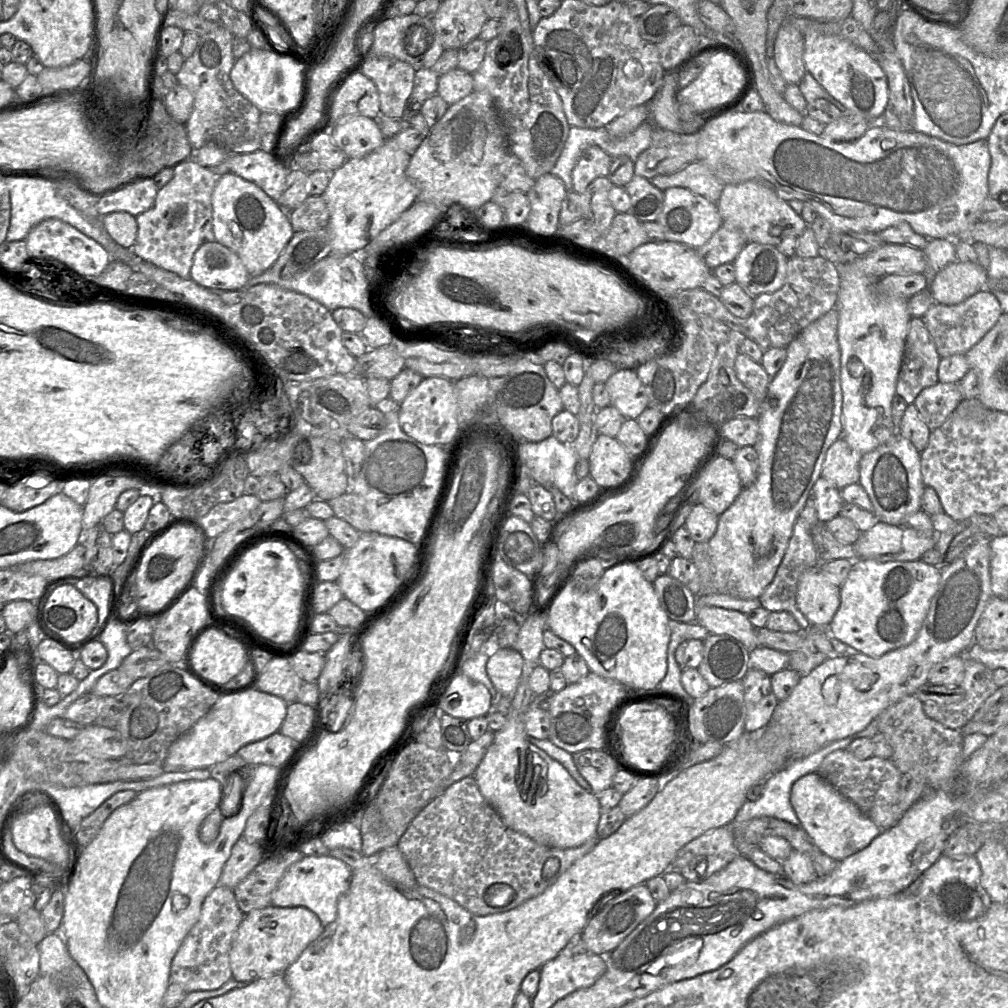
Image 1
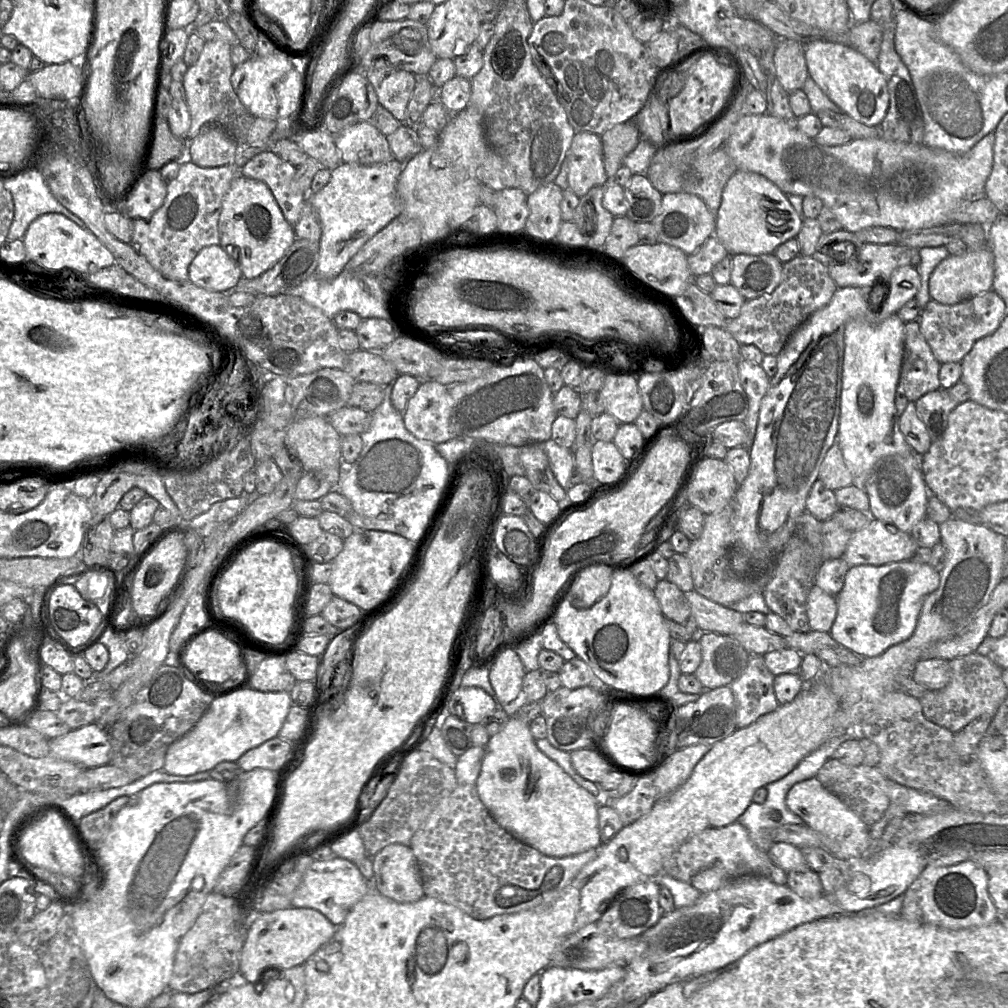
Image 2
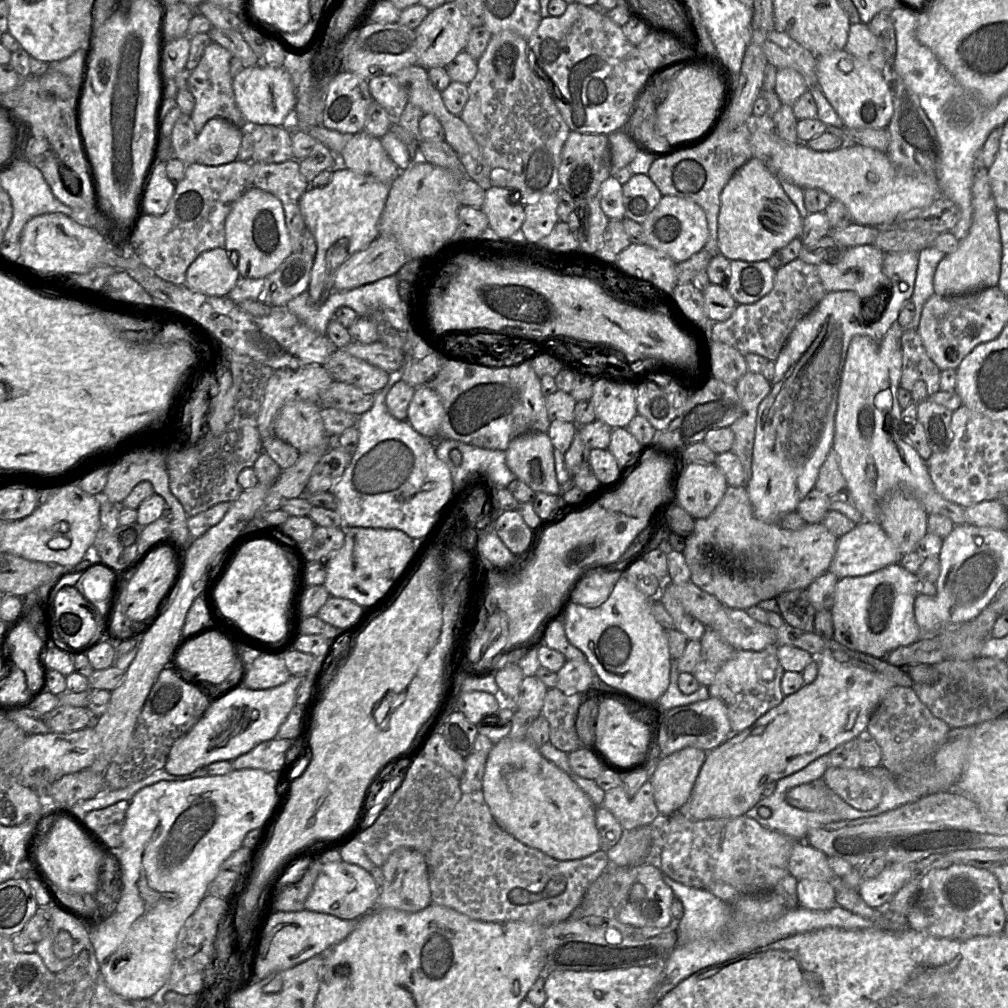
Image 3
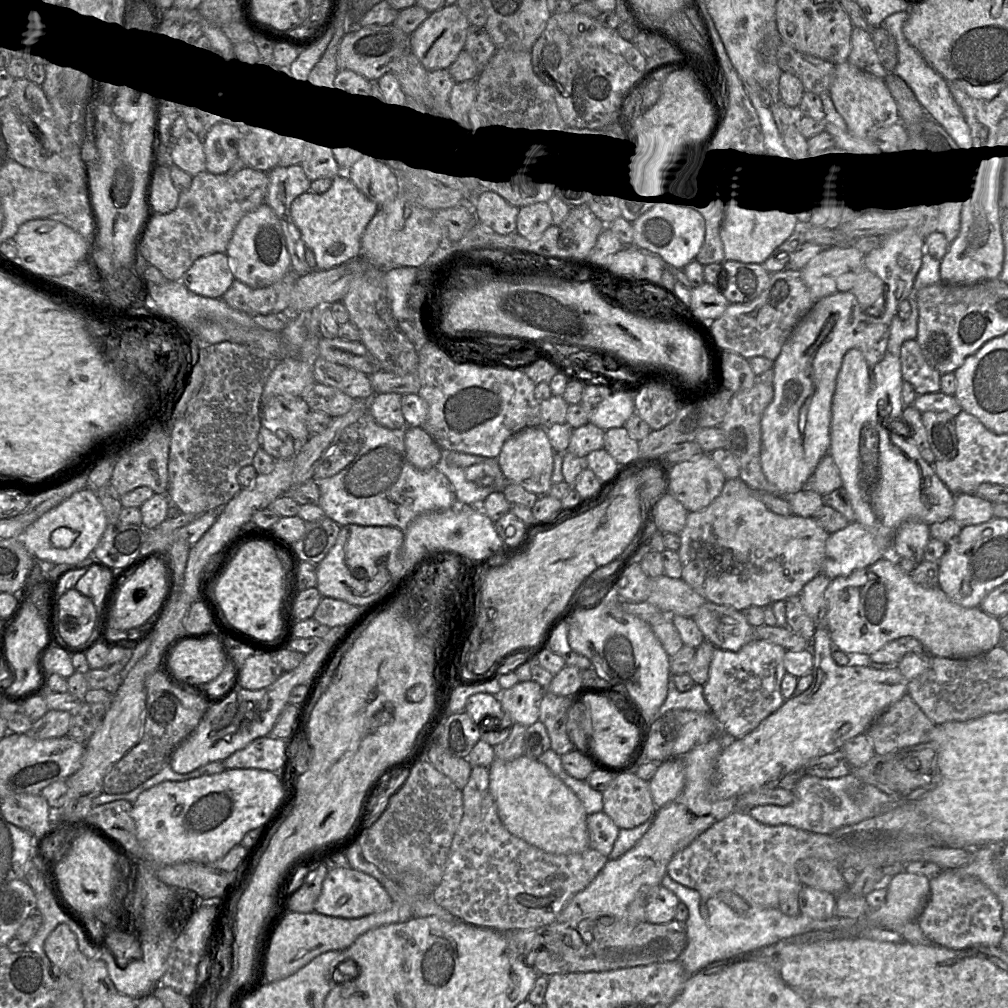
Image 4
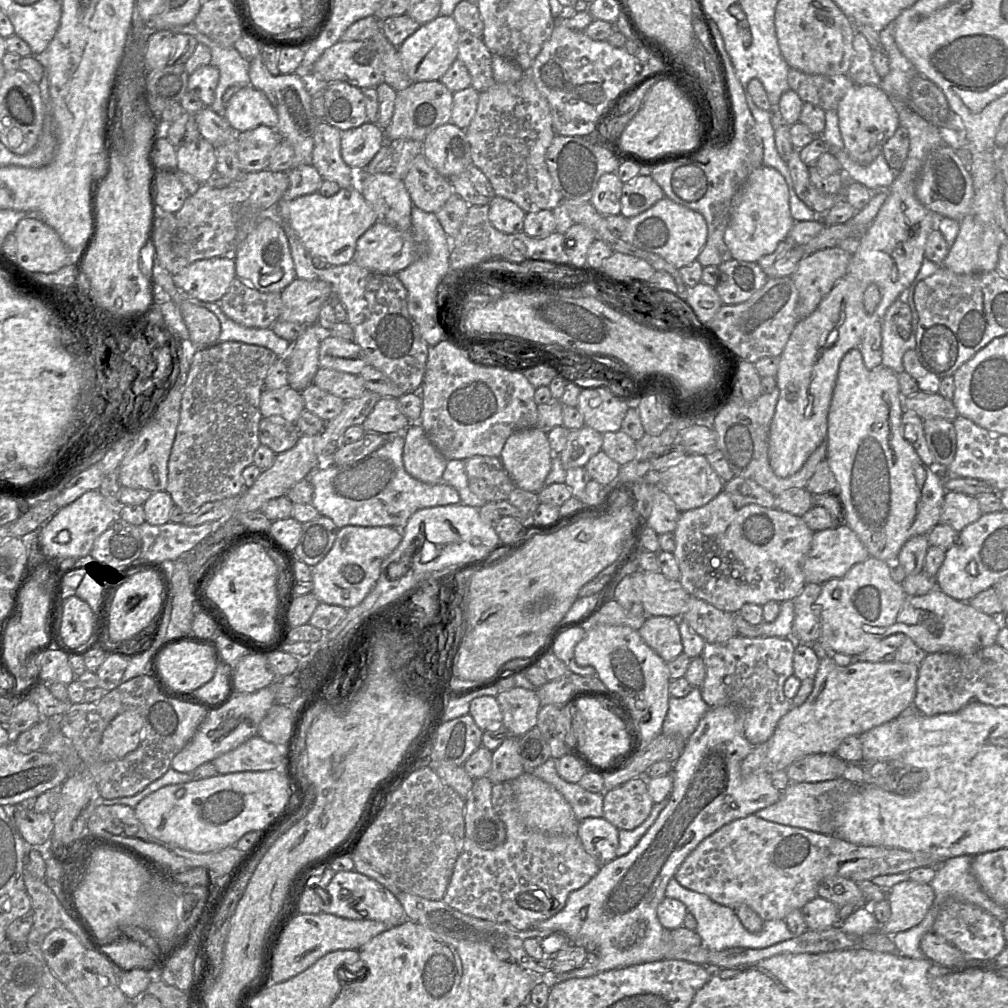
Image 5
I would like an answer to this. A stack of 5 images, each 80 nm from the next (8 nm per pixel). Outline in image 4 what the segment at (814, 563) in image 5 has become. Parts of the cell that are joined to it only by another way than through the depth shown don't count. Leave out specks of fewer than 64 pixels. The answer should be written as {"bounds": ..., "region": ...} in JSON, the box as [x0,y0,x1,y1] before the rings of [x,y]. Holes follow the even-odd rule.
{"bounds":[821,522,885,579],"region":[[[850,522],[844,529],[829,534],[821,573],[830,579],[848,576],[854,570],[874,564],[885,555],[865,526]]]}

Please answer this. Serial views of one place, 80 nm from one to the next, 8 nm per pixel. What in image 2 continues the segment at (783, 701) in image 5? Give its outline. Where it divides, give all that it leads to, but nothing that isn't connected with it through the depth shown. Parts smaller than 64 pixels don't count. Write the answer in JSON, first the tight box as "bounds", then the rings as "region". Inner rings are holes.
{"bounds":[730,655,778,729],"region":[[[751,655],[741,676],[730,685],[736,703],[737,729],[751,725],[761,716],[778,708],[774,678],[763,656]]]}

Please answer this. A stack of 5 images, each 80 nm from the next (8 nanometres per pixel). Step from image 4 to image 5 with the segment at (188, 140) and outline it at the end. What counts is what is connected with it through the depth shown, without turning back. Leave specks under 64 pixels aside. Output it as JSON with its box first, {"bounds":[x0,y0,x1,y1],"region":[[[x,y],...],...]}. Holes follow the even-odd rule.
{"bounds":[177,137,215,184],"region":[[[203,137],[177,148],[177,170],[194,177],[200,184],[215,176],[215,147]]]}

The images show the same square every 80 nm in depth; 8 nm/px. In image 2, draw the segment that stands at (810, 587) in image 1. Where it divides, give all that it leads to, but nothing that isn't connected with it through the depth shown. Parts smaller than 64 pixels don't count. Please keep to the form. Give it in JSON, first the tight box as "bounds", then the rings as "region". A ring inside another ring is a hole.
{"bounds":[807,585,836,632],"region":[[[814,585],[807,598],[807,616],[810,629],[830,632],[836,614],[836,596],[829,595],[817,585]]]}

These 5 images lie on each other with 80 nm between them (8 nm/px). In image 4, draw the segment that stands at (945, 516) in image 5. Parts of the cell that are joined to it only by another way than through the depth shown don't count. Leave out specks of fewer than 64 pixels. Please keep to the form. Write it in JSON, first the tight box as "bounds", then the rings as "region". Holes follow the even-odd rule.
{"bounds":[951,494,993,527],"region":[[[974,494],[954,495],[954,509],[951,518],[960,527],[979,525],[990,521],[993,516],[993,503]]]}

